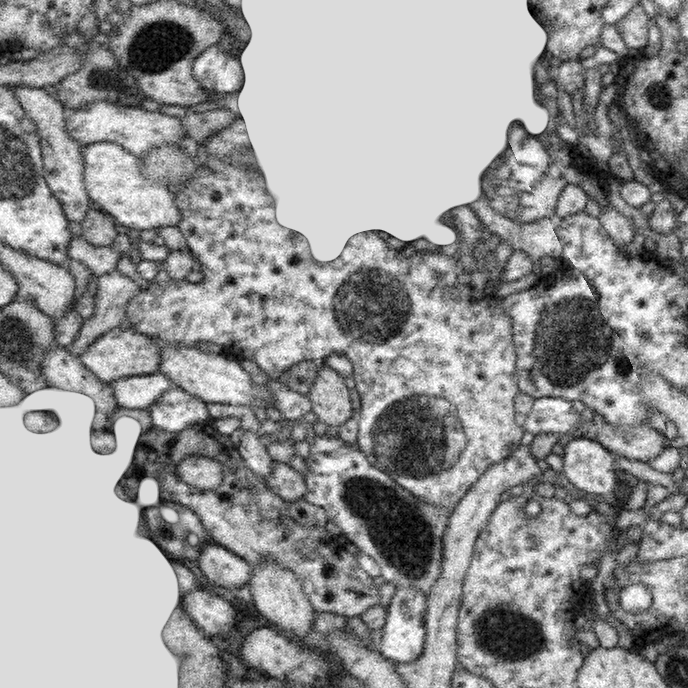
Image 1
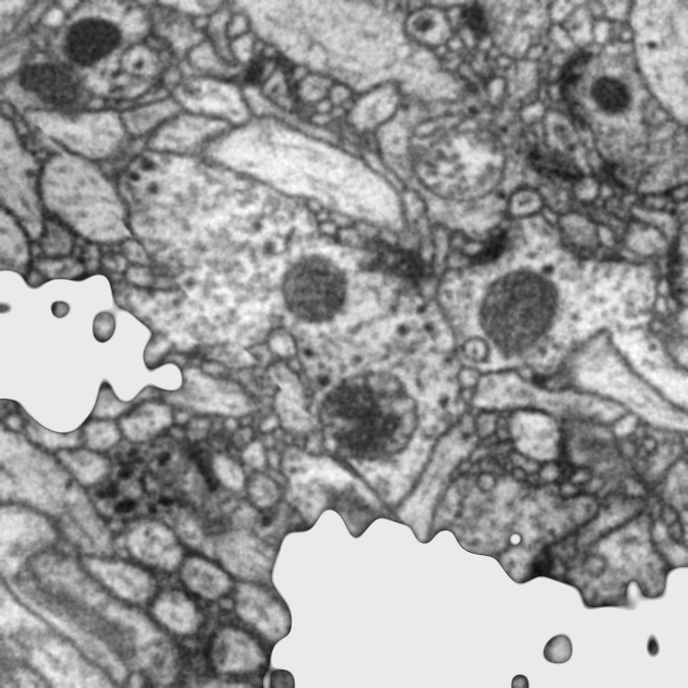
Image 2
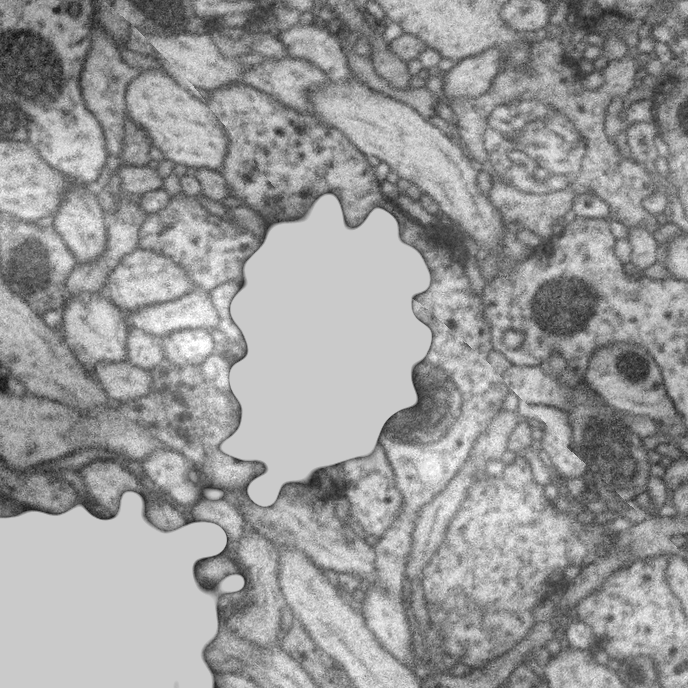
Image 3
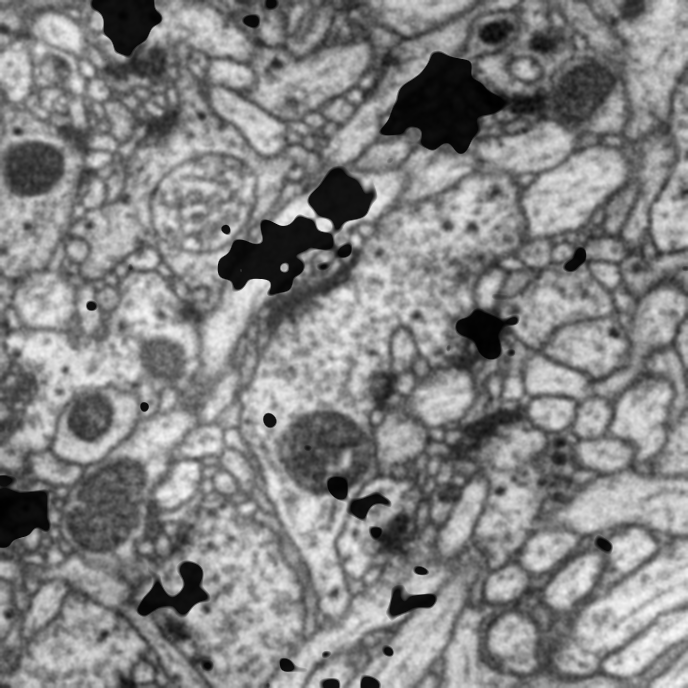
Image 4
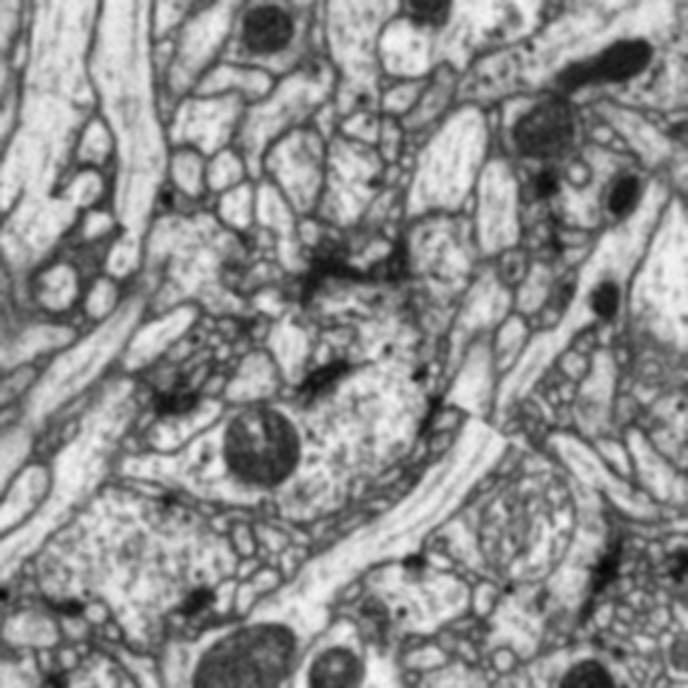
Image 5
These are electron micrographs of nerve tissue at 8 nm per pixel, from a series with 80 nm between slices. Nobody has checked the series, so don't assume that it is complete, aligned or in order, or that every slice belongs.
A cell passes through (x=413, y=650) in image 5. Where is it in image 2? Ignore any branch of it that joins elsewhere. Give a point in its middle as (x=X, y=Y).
(x=581, y=231)

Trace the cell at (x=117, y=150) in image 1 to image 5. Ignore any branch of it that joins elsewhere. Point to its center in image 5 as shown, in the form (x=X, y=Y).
(x=445, y=167)

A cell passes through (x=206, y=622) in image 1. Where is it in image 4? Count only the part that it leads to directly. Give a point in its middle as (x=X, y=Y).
(x=574, y=579)

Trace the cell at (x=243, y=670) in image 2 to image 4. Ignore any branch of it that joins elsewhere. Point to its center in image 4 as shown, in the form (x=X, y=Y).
(x=511, y=640)

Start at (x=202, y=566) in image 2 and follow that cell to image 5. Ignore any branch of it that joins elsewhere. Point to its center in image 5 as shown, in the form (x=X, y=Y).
(x=103, y=295)

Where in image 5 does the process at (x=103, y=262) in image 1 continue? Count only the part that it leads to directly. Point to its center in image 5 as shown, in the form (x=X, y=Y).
(x=390, y=149)

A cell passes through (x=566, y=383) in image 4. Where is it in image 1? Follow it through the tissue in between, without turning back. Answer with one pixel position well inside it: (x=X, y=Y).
(x=141, y=393)

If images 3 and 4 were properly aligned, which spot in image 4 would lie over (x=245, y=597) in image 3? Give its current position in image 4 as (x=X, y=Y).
(x=479, y=658)

